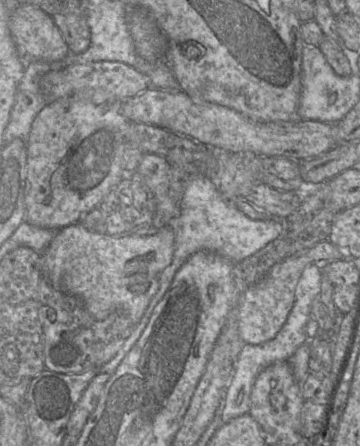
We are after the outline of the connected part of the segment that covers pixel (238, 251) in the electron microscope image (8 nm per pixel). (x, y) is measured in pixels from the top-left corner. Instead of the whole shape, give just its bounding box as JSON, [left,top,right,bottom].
[99,176,285,375]

